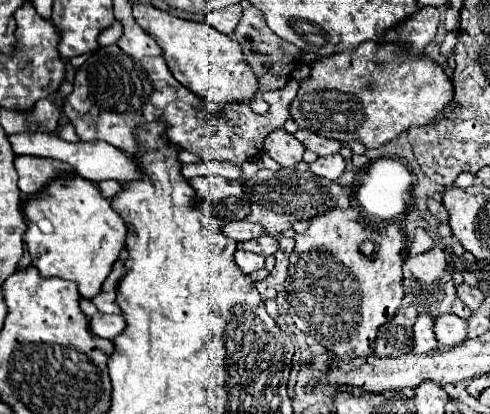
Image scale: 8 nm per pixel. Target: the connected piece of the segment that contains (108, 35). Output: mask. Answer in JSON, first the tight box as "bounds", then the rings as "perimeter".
{"bounds":[98,22,122,46],"perimeter":[[[114,22],[110,28],[106,28],[106,30],[100,34],[98,42],[100,42],[100,46],[108,46],[108,44],[118,42],[120,36],[122,36],[122,26],[120,26],[120,22]]]}

